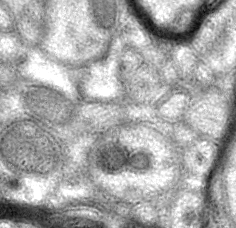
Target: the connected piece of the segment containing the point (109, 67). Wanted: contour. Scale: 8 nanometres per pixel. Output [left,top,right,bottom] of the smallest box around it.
[16,33,126,104]

